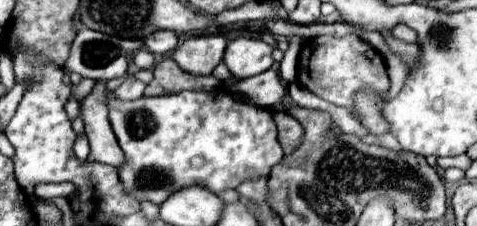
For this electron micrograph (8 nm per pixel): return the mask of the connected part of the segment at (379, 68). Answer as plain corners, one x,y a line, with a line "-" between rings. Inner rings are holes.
353,33
345,37
321,35
307,39
299,55
297,83
307,91
315,93
317,97
341,107
349,107
351,111
353,111
351,101
353,91
359,91
361,87
373,87
375,91
389,89
389,77
383,57
379,55
379,51
369,47
363,39
359,39

